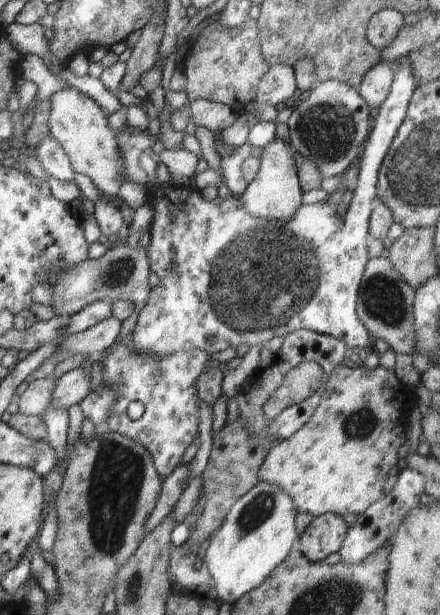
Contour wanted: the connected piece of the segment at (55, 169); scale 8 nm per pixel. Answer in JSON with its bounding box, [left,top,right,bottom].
[33,136,76,182]

